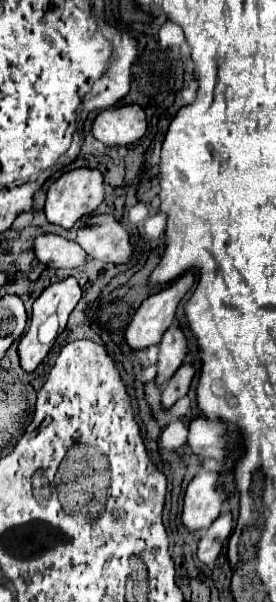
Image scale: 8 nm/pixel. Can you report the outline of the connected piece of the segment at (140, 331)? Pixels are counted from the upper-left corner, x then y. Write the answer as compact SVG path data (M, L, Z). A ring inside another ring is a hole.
M188 272L168 288L148 296L140 308L134 312L124 338L132 350L144 350L156 346L162 340L162 334L174 320L174 312L184 298L184 294L192 288L194 276Z

